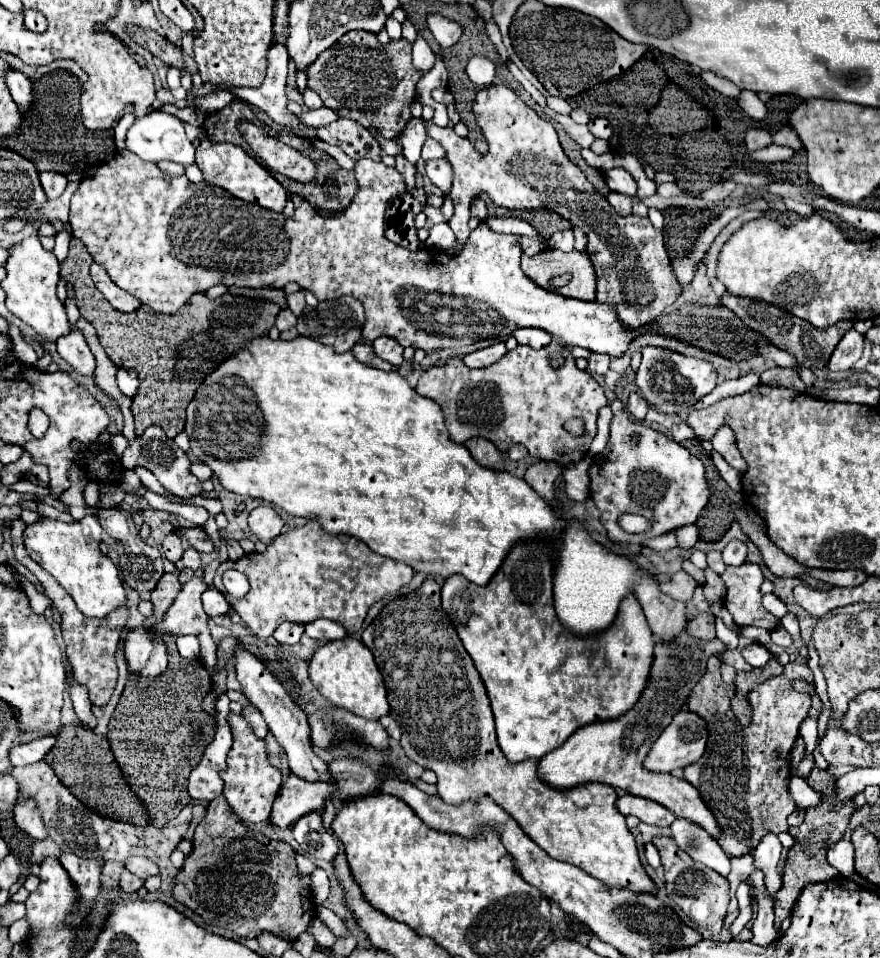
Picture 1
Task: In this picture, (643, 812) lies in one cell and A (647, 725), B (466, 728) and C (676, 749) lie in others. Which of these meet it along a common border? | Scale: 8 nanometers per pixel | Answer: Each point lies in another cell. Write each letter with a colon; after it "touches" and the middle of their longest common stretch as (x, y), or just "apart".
A: touches (654, 801)
B: touches (618, 808)
C: apart

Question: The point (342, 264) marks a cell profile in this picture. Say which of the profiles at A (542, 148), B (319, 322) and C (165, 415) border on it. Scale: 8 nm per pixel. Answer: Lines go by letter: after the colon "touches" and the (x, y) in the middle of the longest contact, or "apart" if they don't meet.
A: touches (617, 316)
B: touches (356, 299)
C: touches (181, 307)

